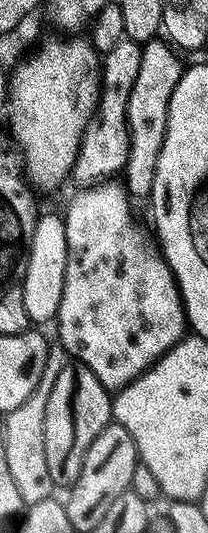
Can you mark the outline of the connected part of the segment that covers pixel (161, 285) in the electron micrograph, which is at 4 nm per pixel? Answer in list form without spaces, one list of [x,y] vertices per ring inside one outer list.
[[[108,177],[90,187],[80,187],[77,195],[62,211],[66,229],[66,281],[62,301],[54,320],[58,342],[68,350],[73,360],[85,363],[102,381],[109,392],[115,393],[133,383],[143,371],[162,358],[186,334],[184,302],[180,286],[168,268],[157,244],[144,236],[132,216],[133,200],[123,182]]]

